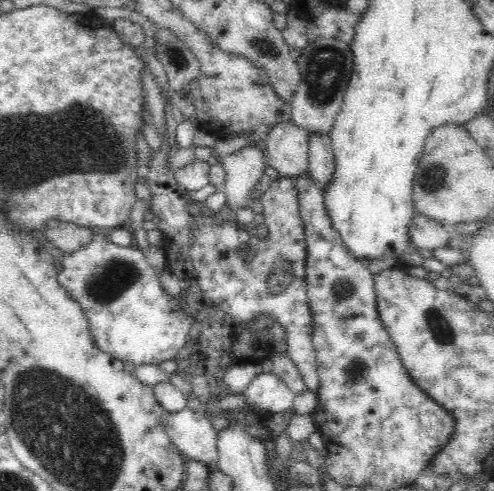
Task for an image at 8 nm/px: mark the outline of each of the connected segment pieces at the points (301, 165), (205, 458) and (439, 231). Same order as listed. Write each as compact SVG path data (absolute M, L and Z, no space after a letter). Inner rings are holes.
M288 122L274 124L265 138L266 163L274 166L282 176L294 178L307 172L308 131Z
M189 407L184 408L171 414L165 429L170 440L185 459L196 460L212 469L214 468L215 461L218 458L216 430L204 414L198 414Z
M420 213L414 215L409 226L411 244L420 250L434 252L438 248L446 248L449 246L452 235L449 227Z

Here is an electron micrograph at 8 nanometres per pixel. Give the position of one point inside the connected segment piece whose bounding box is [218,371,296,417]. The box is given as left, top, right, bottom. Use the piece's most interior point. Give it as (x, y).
(267, 393)

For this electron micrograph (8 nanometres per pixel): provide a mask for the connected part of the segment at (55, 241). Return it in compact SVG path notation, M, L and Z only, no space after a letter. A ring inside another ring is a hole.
M50 219L45 224L43 236L51 246L60 248L65 254L84 248L93 237L89 228L78 227L72 223Z

